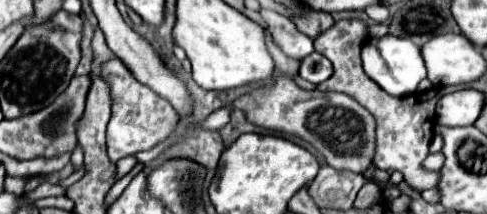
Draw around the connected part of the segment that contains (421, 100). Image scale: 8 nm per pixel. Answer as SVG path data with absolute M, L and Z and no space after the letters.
M337 21L329 31L321 33L315 39L315 51L325 55L333 63L333 75L321 83L317 89L321 91L341 91L349 93L357 99L365 109L369 109L377 121L377 155L373 165L383 171L399 171L403 173L405 181L421 189L431 189L437 185L437 175L425 171L421 167L423 159L429 155L429 143L433 139L433 119L435 119L435 105L443 97L443 93L455 91L453 87L433 87L425 93L413 93L405 97L391 97L381 87L377 87L361 67L361 47L367 39L367 25L361 21Z

